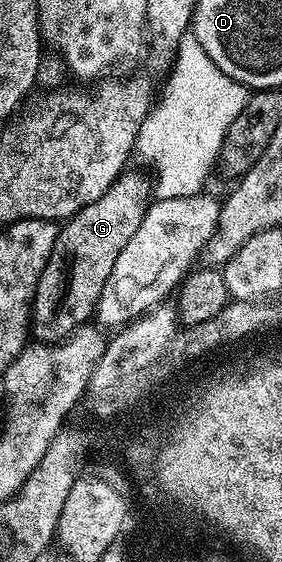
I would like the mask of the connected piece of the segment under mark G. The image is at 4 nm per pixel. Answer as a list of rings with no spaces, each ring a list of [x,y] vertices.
[[[127,168],[100,200],[92,200],[92,204],[76,212],[59,229],[54,254],[70,258],[70,275],[66,278],[66,295],[59,300],[58,311],[33,319],[32,334],[38,337],[35,339],[39,343],[57,344],[95,317],[104,284],[108,284],[108,276],[112,276],[112,267],[116,265],[116,256],[124,252],[124,244],[128,244],[136,228],[140,228],[140,220],[144,220],[151,201],[152,194],[149,189],[146,191],[145,176]]]

